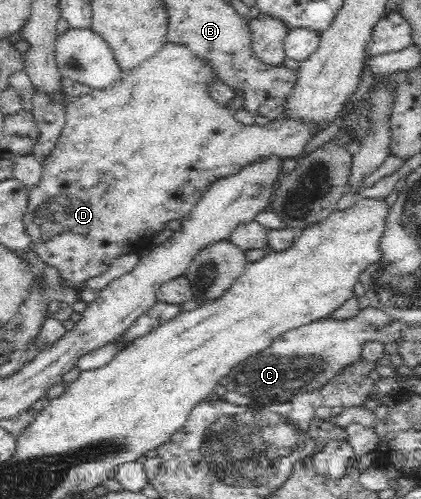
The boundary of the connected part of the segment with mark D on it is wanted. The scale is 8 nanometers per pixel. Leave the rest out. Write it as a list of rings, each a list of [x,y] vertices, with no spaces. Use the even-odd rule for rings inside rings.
[[[167,42],[140,67],[130,71],[123,70],[121,79],[113,81],[107,87],[91,89],[87,94],[70,100],[64,106],[66,123],[59,139],[60,143],[55,150],[51,151],[51,155],[43,161],[41,185],[29,190],[29,211],[23,217],[23,224],[25,224],[27,234],[31,236],[31,245],[28,248],[35,251],[47,265],[57,267],[65,280],[65,285],[79,290],[89,279],[105,273],[111,261],[118,255],[125,255],[125,253],[142,254],[145,252],[151,247],[156,234],[159,231],[163,231],[169,221],[173,221],[173,219],[180,220],[185,217],[186,213],[190,212],[194,203],[214,179],[231,175],[248,163],[267,156],[295,157],[301,152],[303,146],[319,133],[317,128],[305,126],[301,122],[282,121],[279,119],[272,120],[265,127],[240,123],[233,117],[233,112],[228,112],[226,108],[219,106],[209,94],[209,83],[220,81],[220,77],[217,77],[217,75],[216,69],[206,63],[201,55],[195,55],[191,52],[187,45],[176,45],[175,43]]]

